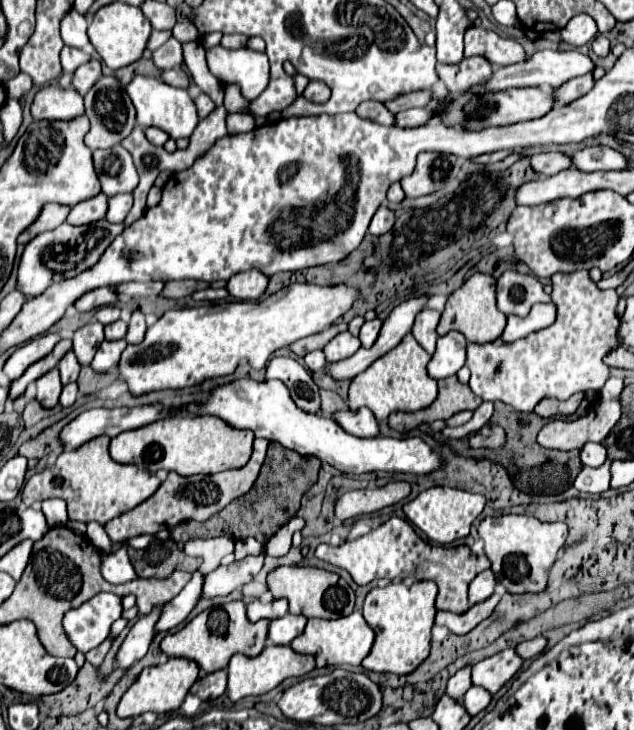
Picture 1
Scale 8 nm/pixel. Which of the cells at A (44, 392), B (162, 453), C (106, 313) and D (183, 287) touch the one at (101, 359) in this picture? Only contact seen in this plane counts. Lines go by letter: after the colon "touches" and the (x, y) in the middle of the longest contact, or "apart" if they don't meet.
A: apart
B: apart
C: apart
D: apart

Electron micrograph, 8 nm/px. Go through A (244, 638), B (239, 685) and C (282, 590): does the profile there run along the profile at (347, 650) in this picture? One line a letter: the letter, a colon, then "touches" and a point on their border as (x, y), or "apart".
A: apart
B: touches (304, 653)
C: touches (330, 618)

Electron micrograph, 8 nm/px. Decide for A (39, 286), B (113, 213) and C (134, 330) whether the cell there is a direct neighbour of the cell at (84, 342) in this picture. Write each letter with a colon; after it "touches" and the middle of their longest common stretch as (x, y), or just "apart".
A: apart
B: apart
C: apart

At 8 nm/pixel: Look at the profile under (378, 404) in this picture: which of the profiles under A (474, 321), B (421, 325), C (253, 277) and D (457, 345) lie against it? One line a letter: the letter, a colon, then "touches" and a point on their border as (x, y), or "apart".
A: apart
B: touches (420, 345)
C: apart
D: touches (428, 372)

